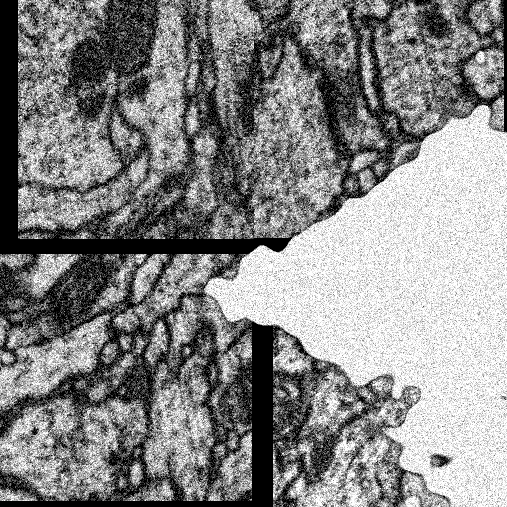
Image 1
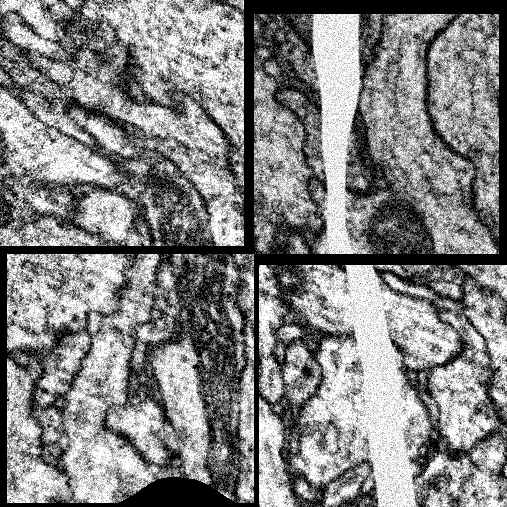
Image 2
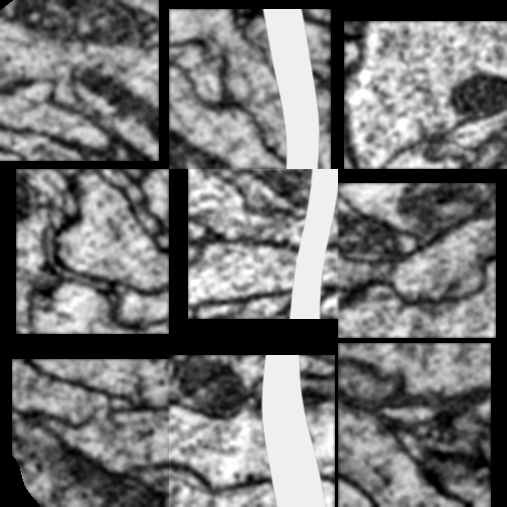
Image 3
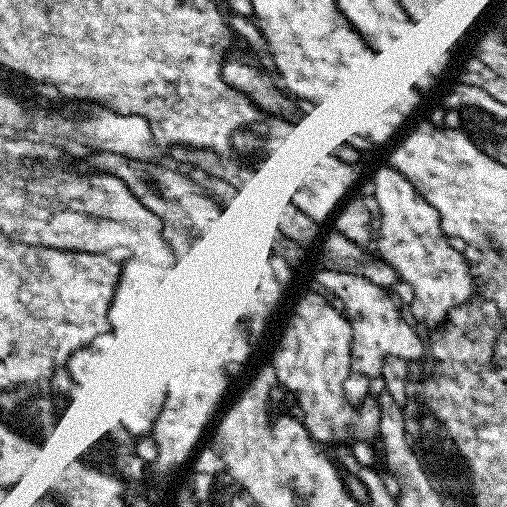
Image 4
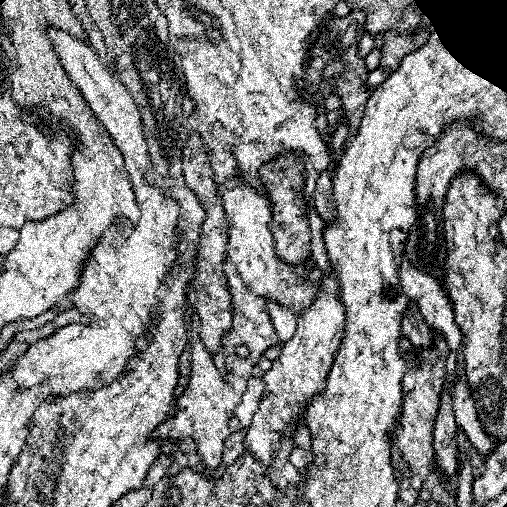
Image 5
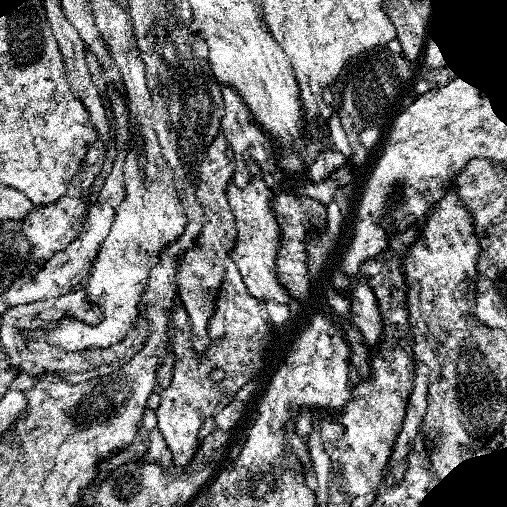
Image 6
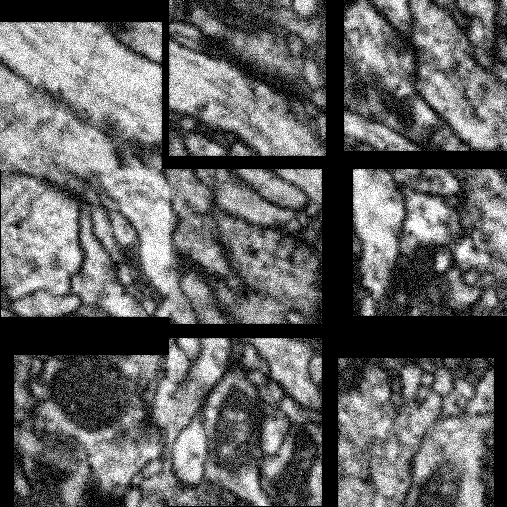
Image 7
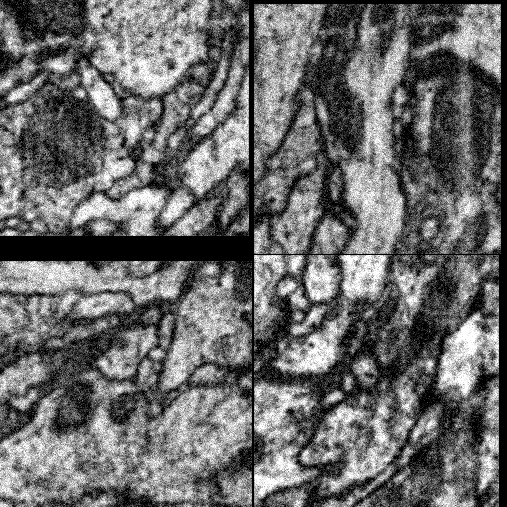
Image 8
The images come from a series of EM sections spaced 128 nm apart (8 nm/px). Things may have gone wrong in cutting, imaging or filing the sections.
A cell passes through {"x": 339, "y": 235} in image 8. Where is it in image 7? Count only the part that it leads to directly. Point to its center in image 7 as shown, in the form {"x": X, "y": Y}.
{"x": 268, "y": 185}

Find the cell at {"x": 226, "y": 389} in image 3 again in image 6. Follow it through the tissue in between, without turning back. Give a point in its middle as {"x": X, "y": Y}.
{"x": 256, "y": 225}

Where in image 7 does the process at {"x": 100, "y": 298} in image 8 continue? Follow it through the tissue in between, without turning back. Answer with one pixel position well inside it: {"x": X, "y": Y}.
{"x": 190, "y": 451}

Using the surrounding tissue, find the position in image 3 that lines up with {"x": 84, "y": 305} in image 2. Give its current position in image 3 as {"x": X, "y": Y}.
{"x": 348, "y": 98}

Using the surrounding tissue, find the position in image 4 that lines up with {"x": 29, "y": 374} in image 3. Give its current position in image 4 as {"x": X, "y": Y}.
{"x": 503, "y": 309}

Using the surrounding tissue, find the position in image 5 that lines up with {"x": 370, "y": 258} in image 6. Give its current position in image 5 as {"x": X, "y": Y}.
{"x": 401, "y": 220}

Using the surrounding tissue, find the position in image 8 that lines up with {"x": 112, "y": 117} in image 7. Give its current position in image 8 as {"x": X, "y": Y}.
{"x": 331, "y": 73}

